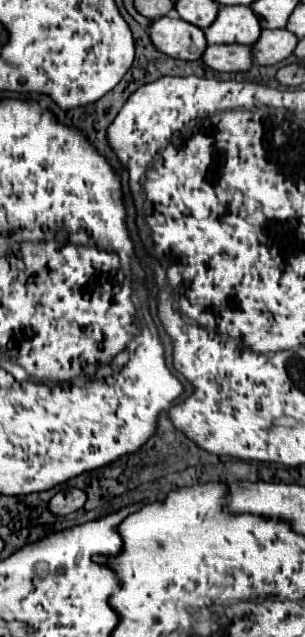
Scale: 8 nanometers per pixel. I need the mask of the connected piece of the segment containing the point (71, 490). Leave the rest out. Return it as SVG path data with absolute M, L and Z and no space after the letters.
M67 487L67 489L61 489L53 495L53 499L49 501L49 509L55 513L55 515L69 515L77 509L83 507L87 495L83 489L77 489L77 487Z

